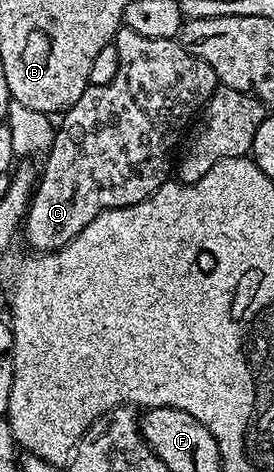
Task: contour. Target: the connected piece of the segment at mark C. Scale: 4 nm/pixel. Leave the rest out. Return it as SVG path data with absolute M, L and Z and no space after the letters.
M122 26L115 35L113 42L117 53L121 57L121 65L117 65L117 77L113 77L113 81L109 81L109 85L97 85L96 87L88 85L85 93L81 93L81 97L77 97L75 104L68 111L62 112L60 119L63 120L57 123L55 140L51 142L50 149L45 153L44 159L47 160L44 161L43 167L41 165L41 174L38 176L38 182L35 184L31 206L27 211L25 220L27 243L32 247L32 252L46 253L61 249L69 241L73 241L73 237L77 237L77 233L81 233L81 229L85 229L85 225L89 225L89 221L93 221L93 217L97 217L102 211L121 209L125 205L137 205L137 201L146 201L162 183L168 182L169 176L173 171L173 155L171 159L171 150L175 146L175 150L180 146L181 140L185 135L185 129L192 126L193 120L200 114L202 107L209 101L211 94L215 92L217 80L211 66L201 56L189 53L189 49L185 49L179 44L178 38L158 39L157 37L141 37L141 33L133 33L133 29Z

